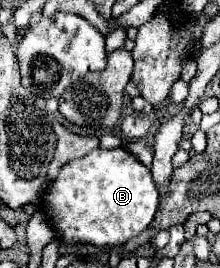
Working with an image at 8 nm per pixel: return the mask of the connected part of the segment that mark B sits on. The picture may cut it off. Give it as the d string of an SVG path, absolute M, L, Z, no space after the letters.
M93 149L81 159L65 163L43 195L43 207L51 229L61 243L83 243L99 249L113 249L143 233L159 205L159 191L145 167L127 149Z

